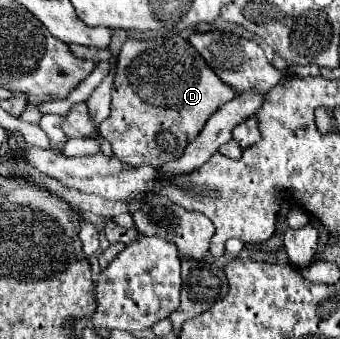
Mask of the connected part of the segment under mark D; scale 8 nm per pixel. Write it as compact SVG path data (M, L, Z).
M183 37L137 41L127 39L117 59L117 79L113 81L111 115L99 125L99 133L111 143L113 153L127 165L155 165L161 167L183 155L185 147L199 135L205 121L229 99L235 91L225 85L203 61L203 57Z

